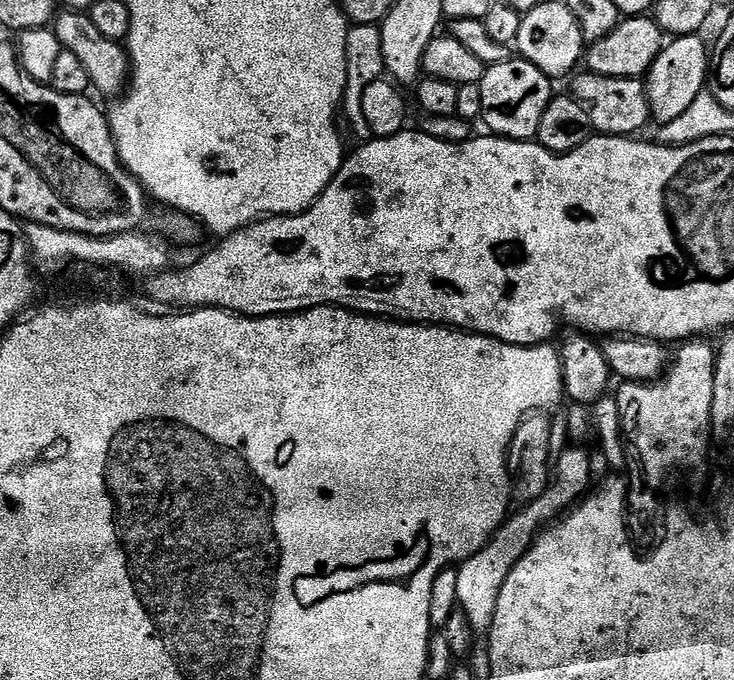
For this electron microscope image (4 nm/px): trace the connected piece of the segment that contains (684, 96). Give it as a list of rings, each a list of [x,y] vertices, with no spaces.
[[[699,35],[678,36],[665,43],[658,58],[652,63],[652,69],[646,74],[646,93],[648,110],[653,121],[665,124],[678,114],[686,114],[690,110],[694,98],[705,91],[710,67],[710,48]]]

